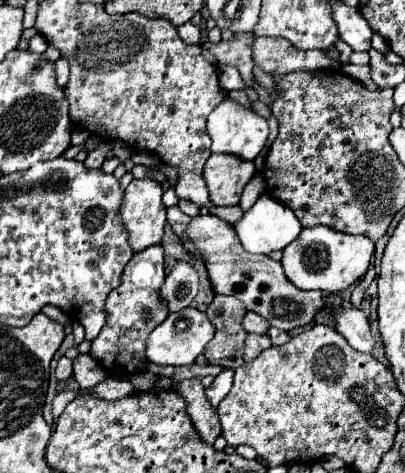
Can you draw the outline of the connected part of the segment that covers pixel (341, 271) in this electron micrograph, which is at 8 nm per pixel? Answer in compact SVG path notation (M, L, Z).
M313 226L313 228L303 228L299 238L295 238L295 242L291 242L291 246L283 250L281 264L285 276L301 290L341 292L363 278L363 274L369 268L373 250L375 242L371 238L365 238L363 234L353 236L353 234L343 234L339 230L331 230L327 226Z

